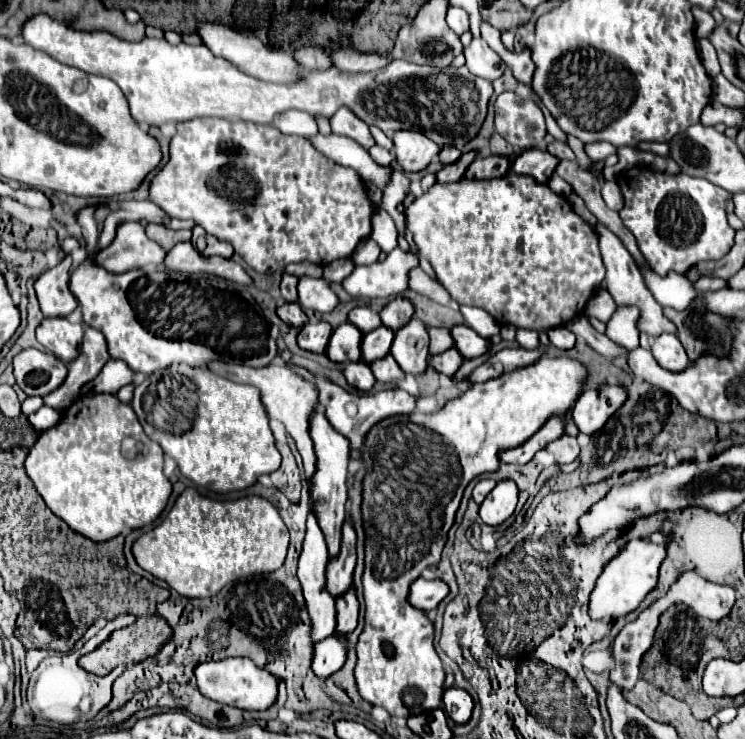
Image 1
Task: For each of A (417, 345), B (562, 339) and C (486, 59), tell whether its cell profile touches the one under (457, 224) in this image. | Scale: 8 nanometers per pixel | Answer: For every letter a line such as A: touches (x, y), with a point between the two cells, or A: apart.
A: apart
B: touches (556, 326)
C: apart

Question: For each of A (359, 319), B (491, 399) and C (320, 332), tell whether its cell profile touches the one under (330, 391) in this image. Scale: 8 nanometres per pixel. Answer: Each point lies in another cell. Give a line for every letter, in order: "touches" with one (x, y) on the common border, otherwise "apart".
A: apart
B: touches (383, 420)
C: apart

